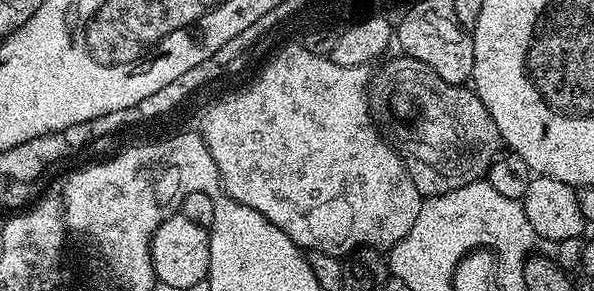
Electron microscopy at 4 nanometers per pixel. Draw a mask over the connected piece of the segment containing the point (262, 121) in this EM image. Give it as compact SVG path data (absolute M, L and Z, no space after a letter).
M304 45L285 46L272 55L268 74L261 79L256 89L250 90L245 97L235 98L225 105L217 106L213 113L208 113L204 120L204 130L209 144L213 148L213 155L217 158L221 183L225 186L225 193L230 194L239 204L247 204L247 208L255 208L275 228L287 232L291 240L302 250L318 250L329 254L338 260L344 259L353 250L360 250L363 246L374 248L392 248L407 232L411 232L411 224L415 224L415 216L419 216L419 208L423 196L415 188L415 184L405 171L401 157L394 152L392 146L383 137L373 118L369 115L369 88L371 85L371 70L369 66L340 66L333 62L332 57L323 54L312 54Z

